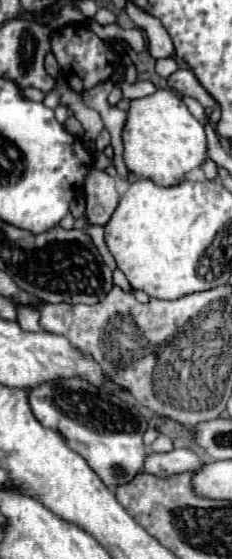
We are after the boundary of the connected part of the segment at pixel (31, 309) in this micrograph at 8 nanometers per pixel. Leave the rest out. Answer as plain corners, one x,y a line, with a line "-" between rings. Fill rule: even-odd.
16,304
16,312
18,312
18,322
20,322
22,330
36,332
40,328
40,324
38,324
38,320
40,320
40,308
38,306

